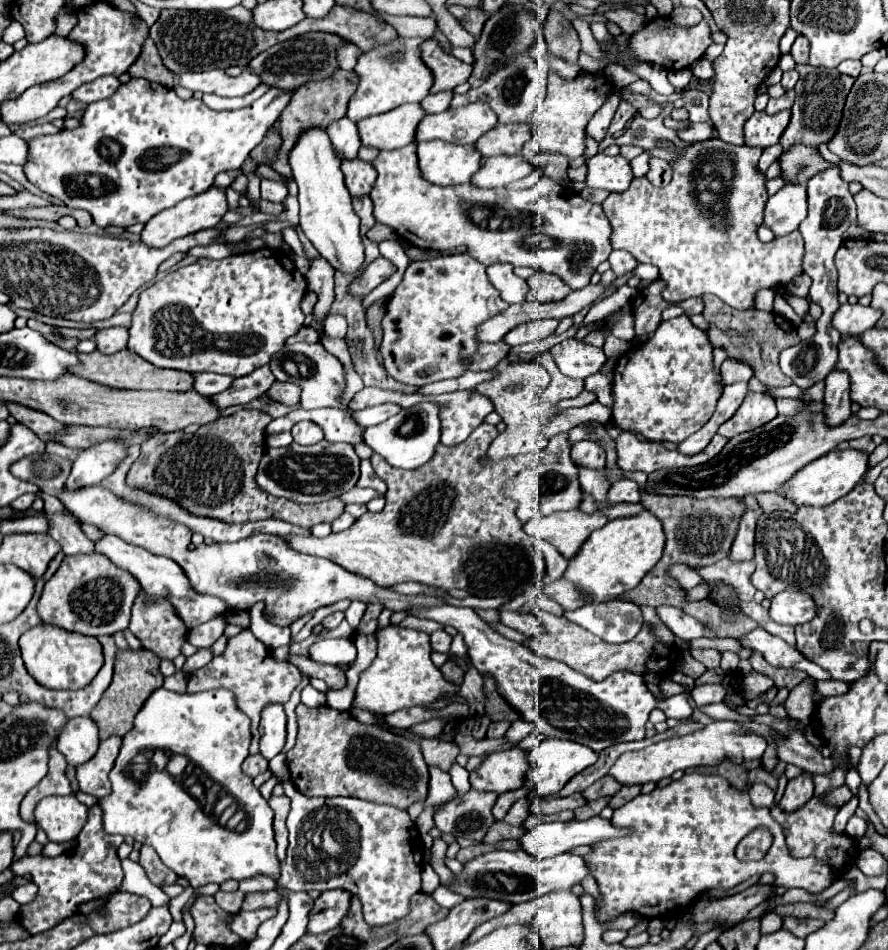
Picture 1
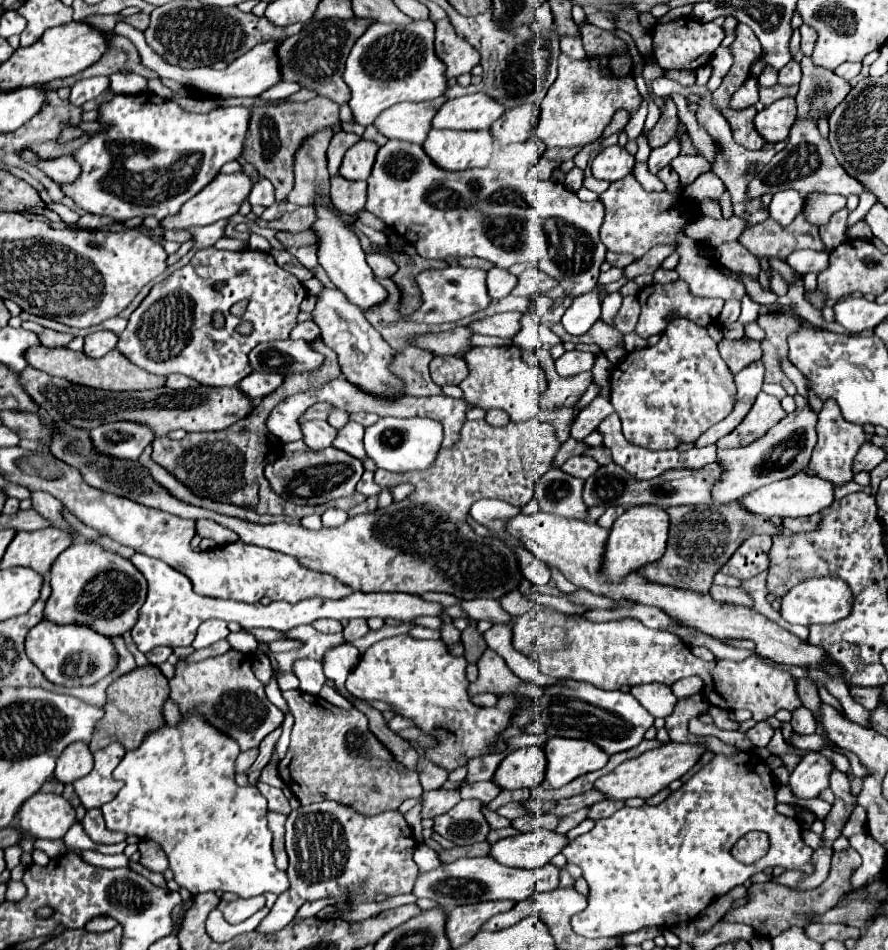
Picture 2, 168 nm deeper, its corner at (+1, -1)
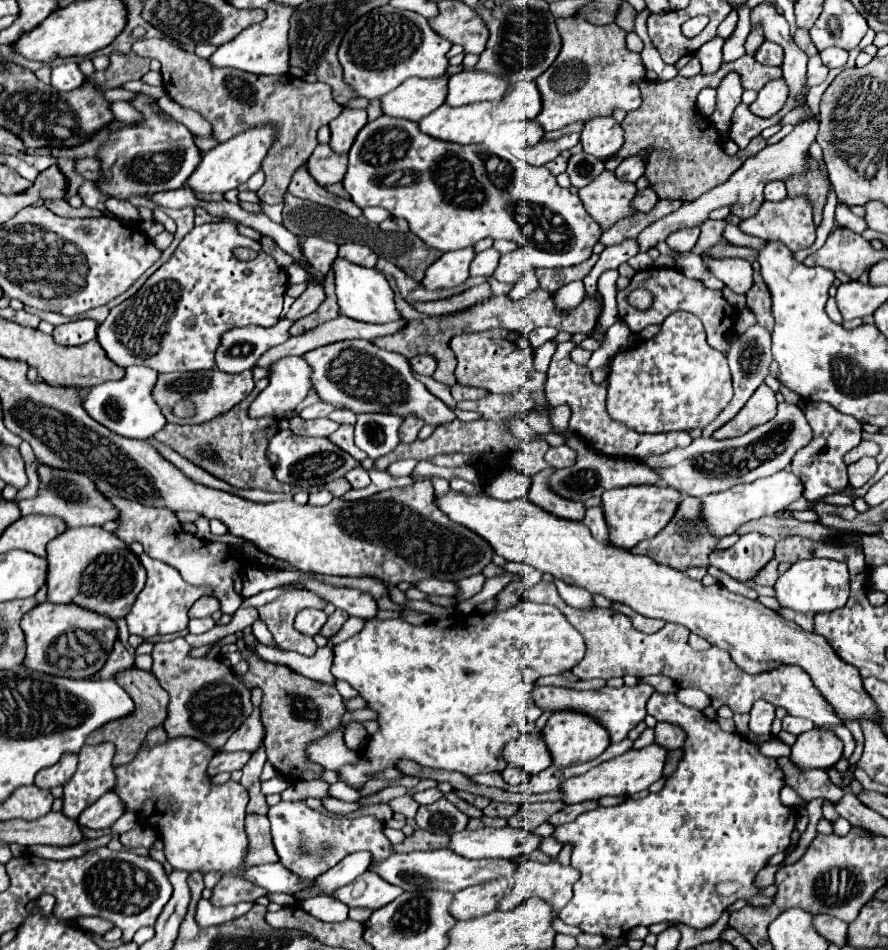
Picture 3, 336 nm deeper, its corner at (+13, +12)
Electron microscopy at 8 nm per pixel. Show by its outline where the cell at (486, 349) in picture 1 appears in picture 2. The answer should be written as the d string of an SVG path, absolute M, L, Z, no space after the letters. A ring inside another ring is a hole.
M435 355L429 363L429 369L431 369L431 379L439 387L459 385L469 375L465 359L459 359L459 357L439 357L439 355Z

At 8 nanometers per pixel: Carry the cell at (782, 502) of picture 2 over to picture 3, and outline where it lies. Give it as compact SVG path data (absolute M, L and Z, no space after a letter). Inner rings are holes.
M781 470L773 476L759 478L749 484L737 484L735 488L729 488L725 492L705 496L705 498L701 498L701 506L703 506L703 518L705 518L707 526L711 528L711 532L715 536L723 538L723 536L733 534L743 522L761 518L761 516L771 516L771 514L787 508L791 502L799 500L801 496L803 496L801 480L791 470Z

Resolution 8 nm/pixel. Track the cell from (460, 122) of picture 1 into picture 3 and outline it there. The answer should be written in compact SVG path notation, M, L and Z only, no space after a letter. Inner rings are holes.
M463 70L449 76L449 92L445 104L451 108L473 104L473 102L491 102L501 100L507 90L507 82L489 72Z

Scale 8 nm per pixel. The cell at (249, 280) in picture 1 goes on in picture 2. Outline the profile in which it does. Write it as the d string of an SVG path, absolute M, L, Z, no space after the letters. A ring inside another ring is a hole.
M205 247L185 267L151 289L131 313L129 325L119 335L117 349L137 367L155 375L181 373L199 385L235 387L251 373L247 355L257 343L289 339L305 297L307 291L299 279L281 269L269 253ZM239 301L247 301L247 309L243 315L233 315L229 309ZM215 313L223 315L223 327L213 327ZM241 321L253 323L251 335L235 331Z

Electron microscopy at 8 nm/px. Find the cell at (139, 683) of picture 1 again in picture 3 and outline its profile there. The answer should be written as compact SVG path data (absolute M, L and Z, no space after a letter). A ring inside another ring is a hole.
M127 668L115 674L115 680L123 686L123 690L127 690L127 694L131 696L131 700L135 702L135 710L123 718L111 720L107 724L103 724L101 728L93 730L87 736L87 744L101 744L101 742L113 742L117 752L113 758L113 764L125 764L127 760L131 760L131 756L135 756L139 744L143 744L147 730L151 730L157 724L163 724L165 716L167 716L167 704L169 704L169 696L167 692L161 688L159 680L147 672L147 670L139 670L139 668Z

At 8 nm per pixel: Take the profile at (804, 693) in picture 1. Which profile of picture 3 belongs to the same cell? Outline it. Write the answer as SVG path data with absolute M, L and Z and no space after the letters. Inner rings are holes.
M789 714L783 718L783 730L791 732L795 736L799 736L799 734L811 730L811 728L813 728L811 720L801 720L801 718L795 718L795 716L789 716Z

